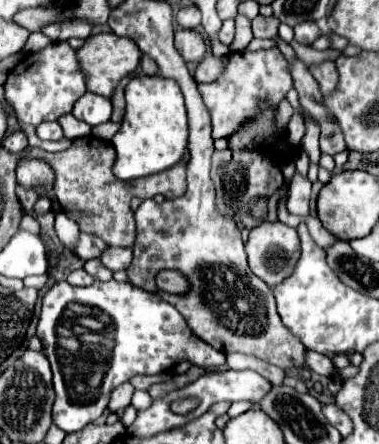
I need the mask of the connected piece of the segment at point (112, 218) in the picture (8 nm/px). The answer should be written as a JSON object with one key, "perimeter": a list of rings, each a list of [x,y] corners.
{"perimeter":[[[85,136],[85,138],[77,138],[71,142],[71,146],[63,152],[45,152],[45,150],[37,150],[37,148],[27,148],[21,156],[33,156],[33,158],[43,158],[53,170],[55,170],[55,186],[53,186],[53,192],[55,192],[55,198],[61,202],[61,208],[63,212],[77,222],[77,226],[83,230],[83,232],[89,232],[89,234],[95,234],[99,236],[103,242],[107,242],[109,246],[133,246],[135,238],[137,238],[137,226],[135,226],[135,218],[133,218],[133,212],[131,212],[131,200],[133,198],[141,198],[141,200],[147,200],[147,198],[153,198],[155,194],[163,194],[165,198],[177,198],[183,194],[185,190],[185,164],[187,164],[187,158],[183,162],[179,162],[179,166],[175,166],[175,170],[167,170],[167,174],[155,174],[155,178],[145,178],[145,186],[143,182],[119,182],[115,176],[113,176],[113,162],[116,159],[116,151],[111,142],[107,140],[101,140],[101,138],[95,138],[95,136]]]}

